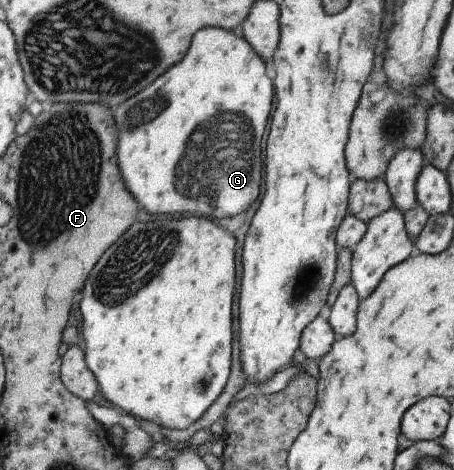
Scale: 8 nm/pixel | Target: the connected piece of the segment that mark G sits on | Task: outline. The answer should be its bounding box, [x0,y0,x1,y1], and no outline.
[116,28,274,218]

